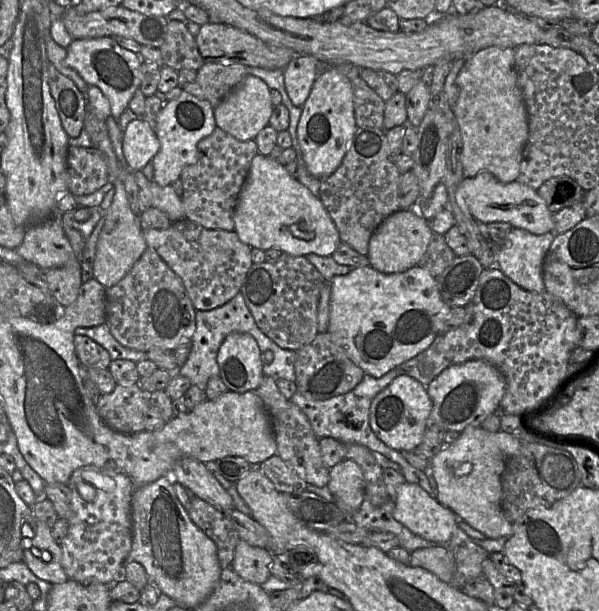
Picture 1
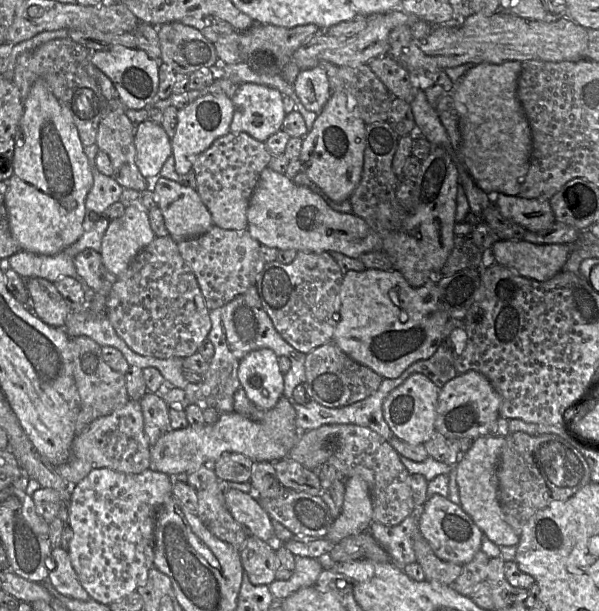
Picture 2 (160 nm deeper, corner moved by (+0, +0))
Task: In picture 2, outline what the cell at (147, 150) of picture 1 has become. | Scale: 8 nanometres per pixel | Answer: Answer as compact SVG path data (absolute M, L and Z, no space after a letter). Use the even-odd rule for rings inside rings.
M149 120L135 126L135 163L148 181L160 177L165 161L172 156L170 140L160 125Z

